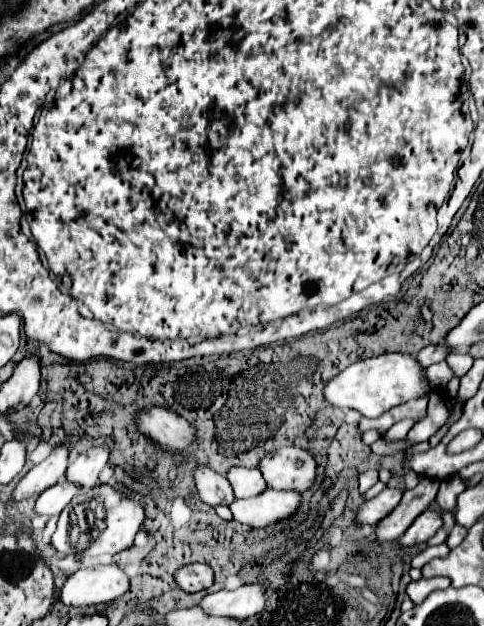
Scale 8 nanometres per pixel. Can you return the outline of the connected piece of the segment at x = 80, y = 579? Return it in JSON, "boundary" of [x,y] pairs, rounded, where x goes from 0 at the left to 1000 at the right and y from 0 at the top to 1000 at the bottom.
{"boundary":[[[244,901],[174,904],[157,911],[124,942],[124,962],[136,968],[215,965],[264,942],[264,920]]]}

